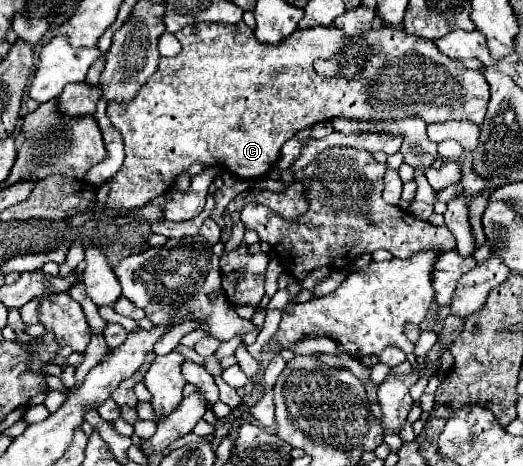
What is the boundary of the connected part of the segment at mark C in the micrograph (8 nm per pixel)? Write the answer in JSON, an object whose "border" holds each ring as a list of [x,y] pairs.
{"border":[[[239,20],[237,24],[199,22],[199,24],[193,24],[193,26],[187,26],[187,28],[179,30],[175,36],[179,36],[179,42],[181,42],[183,50],[177,56],[173,56],[173,58],[161,58],[157,72],[141,86],[141,90],[135,94],[135,98],[129,104],[127,102],[109,102],[107,104],[107,116],[109,116],[111,124],[121,132],[123,142],[125,142],[125,162],[123,162],[121,170],[113,178],[109,178],[109,196],[107,196],[107,206],[109,208],[137,208],[137,206],[143,206],[143,204],[151,202],[153,198],[157,198],[163,192],[167,192],[173,186],[177,174],[185,172],[195,162],[221,166],[223,170],[235,174],[237,178],[245,178],[245,180],[265,176],[275,166],[275,162],[279,158],[279,152],[281,152],[281,146],[289,138],[293,138],[297,132],[301,132],[305,128],[311,128],[311,126],[315,126],[319,122],[327,122],[327,120],[331,120],[335,116],[351,116],[351,118],[357,118],[357,120],[395,120],[397,116],[421,116],[425,120],[425,124],[447,122],[447,120],[471,120],[477,126],[481,126],[483,118],[485,118],[487,104],[489,104],[489,84],[487,84],[485,76],[479,70],[467,70],[459,60],[451,60],[451,58],[443,56],[433,42],[423,40],[423,38],[415,38],[415,36],[411,36],[411,34],[407,34],[403,30],[395,30],[395,28],[379,28],[379,30],[367,32],[367,36],[363,36],[367,40],[367,44],[373,48],[375,54],[369,58],[367,66],[355,76],[355,80],[345,80],[345,78],[339,78],[339,76],[325,78],[325,76],[319,76],[313,70],[315,60],[319,60],[319,58],[333,58],[347,44],[347,40],[343,40],[343,34],[339,32],[339,28],[333,28],[333,26],[331,28],[297,30],[297,32],[293,32],[287,40],[283,40],[277,46],[257,42],[257,38],[253,36],[253,30],[243,20]]]}

